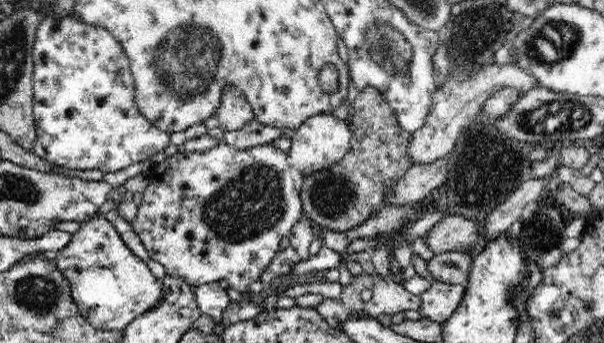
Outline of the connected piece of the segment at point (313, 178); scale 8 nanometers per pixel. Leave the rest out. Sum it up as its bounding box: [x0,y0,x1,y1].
[299,86,413,232]

